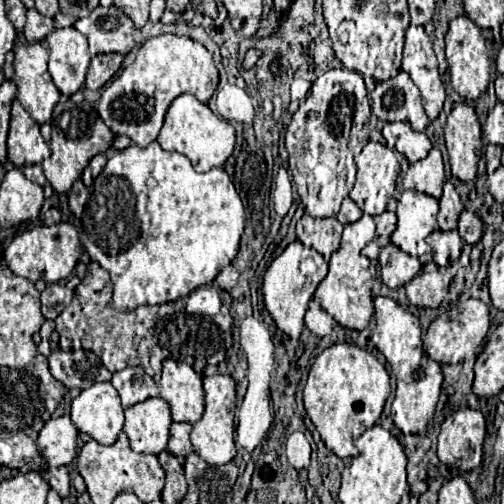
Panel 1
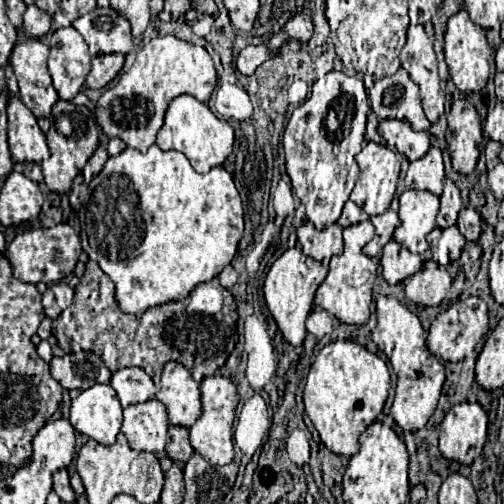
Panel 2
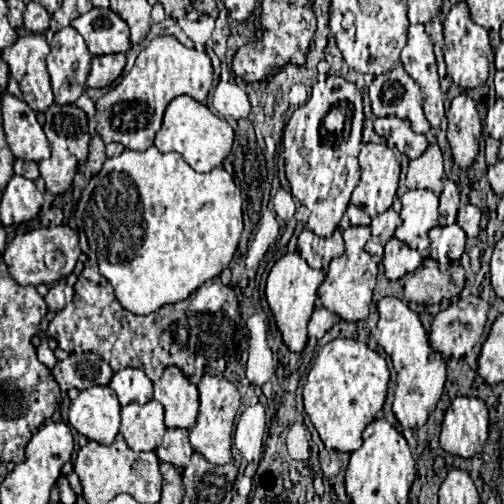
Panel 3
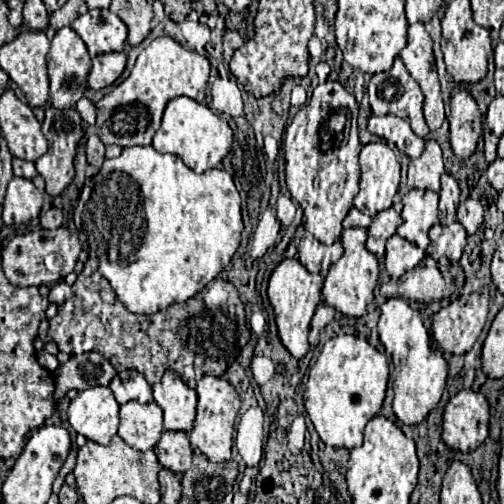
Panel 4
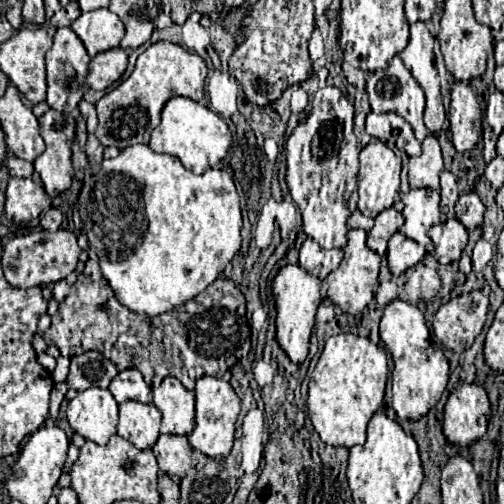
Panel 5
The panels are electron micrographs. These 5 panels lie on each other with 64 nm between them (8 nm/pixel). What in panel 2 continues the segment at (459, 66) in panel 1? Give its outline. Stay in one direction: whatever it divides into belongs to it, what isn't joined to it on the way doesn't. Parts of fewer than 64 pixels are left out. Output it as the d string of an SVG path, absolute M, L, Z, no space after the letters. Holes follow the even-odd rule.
M466 8L458 10L454 16L448 18L448 28L446 28L446 42L444 42L444 52L446 52L446 64L448 64L448 72L456 84L456 88L464 94L472 94L478 92L486 86L488 76L490 76L490 56L492 56L492 48L486 40L486 32L476 26L470 18Z

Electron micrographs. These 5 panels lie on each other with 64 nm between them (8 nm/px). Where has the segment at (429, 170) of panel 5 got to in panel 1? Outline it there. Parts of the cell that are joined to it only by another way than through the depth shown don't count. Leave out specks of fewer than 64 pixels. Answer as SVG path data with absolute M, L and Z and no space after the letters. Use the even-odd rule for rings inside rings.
M434 146L424 160L410 164L410 168L404 176L404 188L418 190L418 192L430 194L434 198L440 198L442 184L444 184L443 158L440 150Z

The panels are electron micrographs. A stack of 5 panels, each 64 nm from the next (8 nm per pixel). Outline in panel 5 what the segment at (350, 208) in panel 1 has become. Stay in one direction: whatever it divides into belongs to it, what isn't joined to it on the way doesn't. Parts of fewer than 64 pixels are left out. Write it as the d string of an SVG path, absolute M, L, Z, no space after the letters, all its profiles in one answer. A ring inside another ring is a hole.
M358 210L348 218L348 228L362 228L362 230L368 232L372 228L372 224L374 224L374 220L364 216L364 214L360 214Z

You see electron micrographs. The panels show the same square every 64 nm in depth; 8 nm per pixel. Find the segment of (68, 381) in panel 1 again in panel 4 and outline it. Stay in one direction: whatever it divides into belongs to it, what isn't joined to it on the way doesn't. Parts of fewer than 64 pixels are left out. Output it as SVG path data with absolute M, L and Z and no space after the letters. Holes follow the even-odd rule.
M98 352L74 354L66 364L58 366L54 374L56 380L54 400L58 402L60 398L64 398L68 390L80 392L92 386L108 386L114 376L116 376L114 366Z

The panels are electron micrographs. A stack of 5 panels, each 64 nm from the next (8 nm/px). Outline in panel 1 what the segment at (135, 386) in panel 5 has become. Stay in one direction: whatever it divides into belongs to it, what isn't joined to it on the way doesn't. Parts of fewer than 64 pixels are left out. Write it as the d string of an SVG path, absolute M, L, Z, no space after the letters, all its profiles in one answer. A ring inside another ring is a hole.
M124 368L116 374L112 374L112 386L118 390L122 398L122 406L134 406L138 402L144 402L152 396L158 396L158 386L156 382L140 368Z

